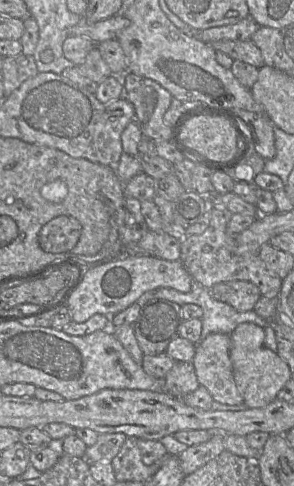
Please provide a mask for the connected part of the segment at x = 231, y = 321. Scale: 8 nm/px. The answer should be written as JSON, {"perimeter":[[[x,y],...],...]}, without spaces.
{"perimeter":[[[193,281],[193,288],[188,293],[182,293],[172,288],[159,288],[153,292],[154,298],[165,299],[180,306],[185,304],[196,304],[202,309],[202,332],[200,340],[211,333],[222,333],[230,335],[241,323],[250,322],[262,328],[271,322],[259,317],[254,310],[239,312],[227,303],[216,300],[209,292]]]}

